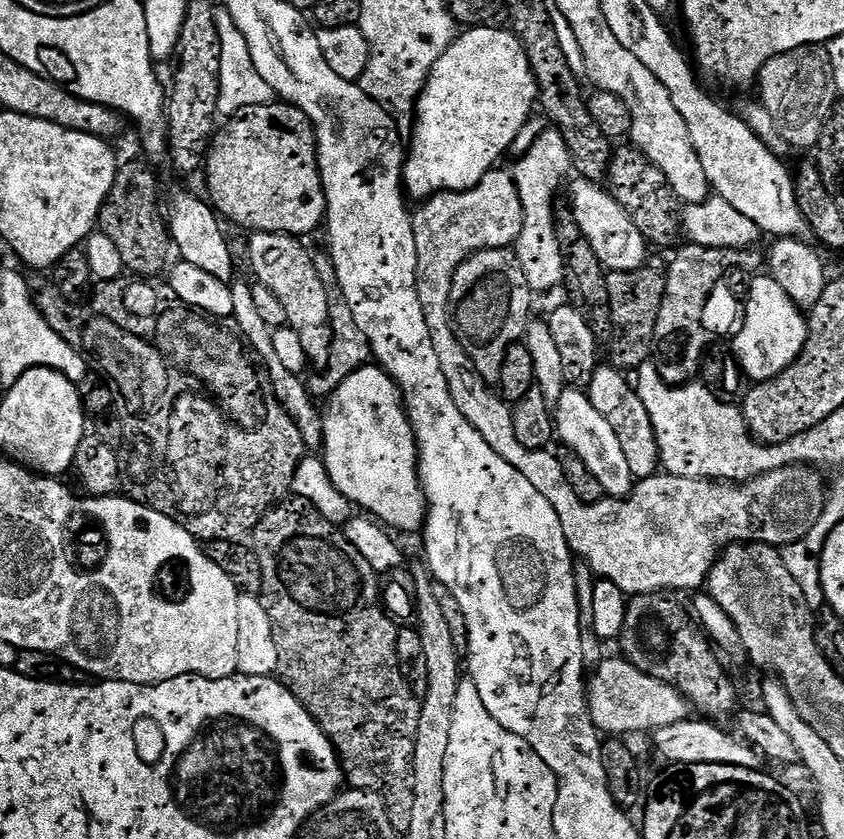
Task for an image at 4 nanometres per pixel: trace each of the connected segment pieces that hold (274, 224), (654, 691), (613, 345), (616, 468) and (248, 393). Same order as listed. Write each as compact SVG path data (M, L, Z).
M273 102L263 104L262 106L250 106L238 110L235 116L227 121L228 124L219 129L213 135L212 147L208 149L206 157L206 172L208 168L208 192L207 199L213 208L229 225L237 224L240 228L248 228L249 233L254 232L284 232L287 236L297 238L307 237L307 232L312 232L316 227L323 225L326 220L324 207L326 206L326 198L324 197L324 187L322 186L322 178L320 177L320 167L318 166L318 158L316 157L316 135L312 129L312 123L306 118L306 114L302 114L302 110L298 110L292 104L283 102Z
M605 658L595 665L596 672L587 677L586 695L588 713L601 733L620 738L623 732L645 732L651 734L662 726L689 719L688 699L674 686L638 670L629 660Z
M645 266L638 270L608 272L608 293L610 294L610 314L612 330L608 344L611 367L621 370L636 368L649 363L653 355L652 339L654 326L658 326L658 310L662 310L662 298L666 290L665 269Z
M576 386L565 387L560 401L554 406L554 432L563 447L574 450L574 454L578 454L582 462L586 462L590 474L598 478L605 497L623 498L632 493L634 477L626 462L622 442L618 442L614 426L610 426L610 422L606 422L606 418L602 418L602 414L594 410L587 391Z
M121 278L105 280L99 287L88 304L79 308L75 299L53 286L38 296L38 307L44 321L67 344L78 345L94 364L96 359L95 367L112 383L116 394L114 412L120 415L124 431L120 469L123 495L158 510L158 514L166 514L197 541L247 537L259 526L260 519L292 492L292 478L306 449L298 426L294 426L290 414L276 401L275 392L258 371L236 321L193 308L163 279Z

